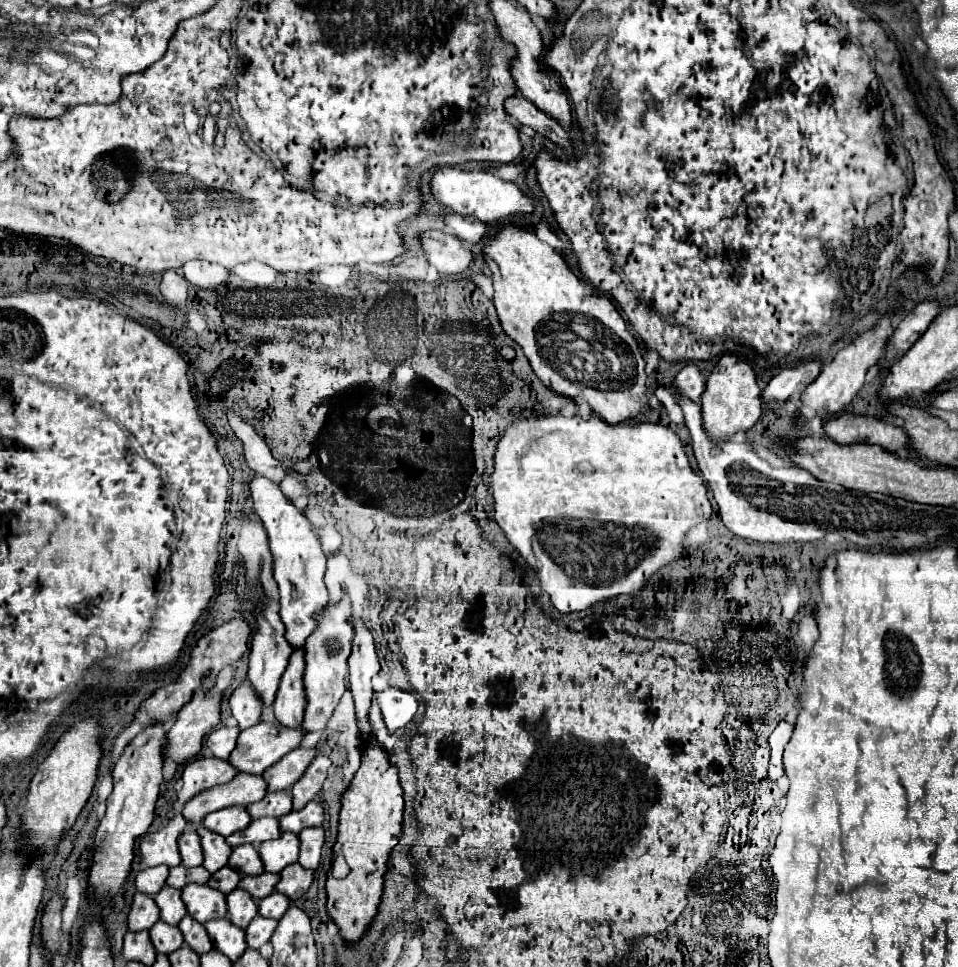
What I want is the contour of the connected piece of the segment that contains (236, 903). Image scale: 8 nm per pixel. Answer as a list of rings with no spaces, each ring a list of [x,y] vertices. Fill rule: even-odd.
[[[236,887],[232,893],[228,893],[226,901],[228,901],[228,919],[242,929],[246,929],[248,923],[258,915],[256,901],[252,899],[250,893],[246,893],[240,887]]]

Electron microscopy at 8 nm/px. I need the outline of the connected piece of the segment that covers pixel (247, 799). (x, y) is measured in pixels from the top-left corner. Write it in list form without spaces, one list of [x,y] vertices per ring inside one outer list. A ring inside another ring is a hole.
[[[238,773],[226,785],[216,785],[214,789],[206,789],[204,793],[194,795],[182,809],[182,815],[194,825],[202,825],[202,819],[216,811],[230,805],[250,805],[260,801],[266,795],[266,781],[262,775],[252,773]]]

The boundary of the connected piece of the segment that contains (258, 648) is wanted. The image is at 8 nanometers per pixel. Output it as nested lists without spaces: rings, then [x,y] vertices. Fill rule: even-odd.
[[[264,595],[264,605],[260,609],[260,615],[256,619],[256,633],[252,637],[252,647],[250,647],[250,671],[248,671],[248,679],[252,683],[252,687],[258,691],[258,695],[264,701],[264,707],[268,707],[274,701],[276,689],[278,689],[278,681],[286,669],[288,657],[292,655],[292,645],[286,641],[286,627],[278,615],[280,611],[280,603],[272,601]]]

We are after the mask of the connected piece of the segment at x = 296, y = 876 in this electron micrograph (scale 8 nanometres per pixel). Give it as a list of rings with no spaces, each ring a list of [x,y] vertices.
[[[292,863],[286,869],[282,869],[280,881],[276,885],[276,891],[284,893],[292,901],[296,901],[296,899],[300,899],[308,891],[312,879],[314,879],[314,871],[304,869],[300,863]]]

